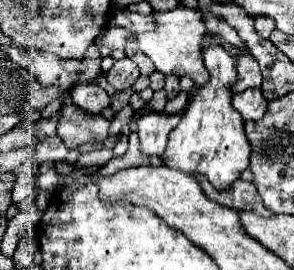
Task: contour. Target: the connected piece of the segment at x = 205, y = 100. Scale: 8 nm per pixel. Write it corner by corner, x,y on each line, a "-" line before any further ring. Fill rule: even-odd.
211,35
203,37
201,55
211,78
191,97
179,125
169,135
169,143
161,159
173,169
205,175
215,189
227,189
235,179
239,179
239,173
249,167
251,153
251,145
243,131
243,119
231,107
233,93
229,83
237,81
237,59
219,43
215,43

